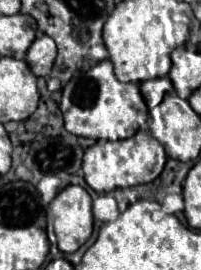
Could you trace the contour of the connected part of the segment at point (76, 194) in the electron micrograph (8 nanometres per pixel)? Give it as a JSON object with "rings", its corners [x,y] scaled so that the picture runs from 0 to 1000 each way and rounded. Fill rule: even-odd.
{"rings":[[[403,689],[313,696],[244,756],[303,933],[393,926],[463,859],[453,726]]]}

